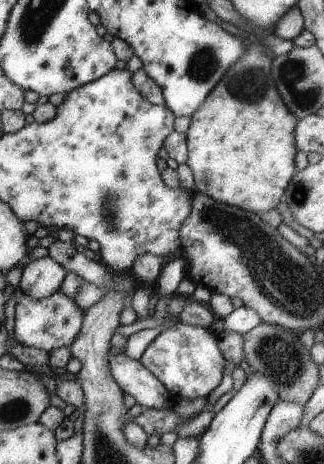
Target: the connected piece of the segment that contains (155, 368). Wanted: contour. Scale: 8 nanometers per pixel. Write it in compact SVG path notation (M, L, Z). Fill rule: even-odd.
M181 321L172 324L170 328L162 330L142 352L139 361L161 383L175 402L180 400L193 400L207 397L220 382L225 360L218 348L221 335L218 335L212 327L204 328L197 325L183 324Z

